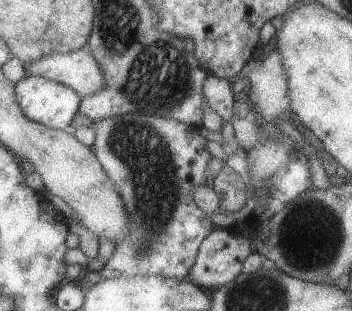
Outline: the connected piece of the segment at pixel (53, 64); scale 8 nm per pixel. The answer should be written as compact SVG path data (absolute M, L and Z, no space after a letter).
M91 46L70 53L55 53L27 63L26 72L71 86L84 98L101 93L107 87L107 79L101 63L91 53Z

